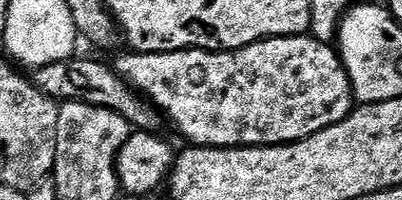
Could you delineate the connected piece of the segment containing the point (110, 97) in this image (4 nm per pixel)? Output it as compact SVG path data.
M84 59L77 63L51 63L35 68L34 85L48 98L61 102L92 104L95 107L109 108L128 120L136 131L151 132L152 122L158 119L158 112L151 102L145 101L137 92L116 74L115 70L100 61Z

